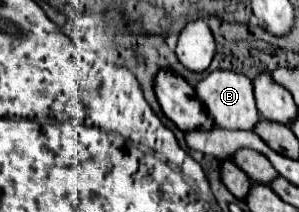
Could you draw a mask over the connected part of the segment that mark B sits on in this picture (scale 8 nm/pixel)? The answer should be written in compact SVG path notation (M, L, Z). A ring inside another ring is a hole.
M213 70L197 82L195 98L201 102L207 116L211 116L211 120L219 128L253 130L253 126L259 120L259 112L253 98L253 84L245 74L231 72L231 70Z

